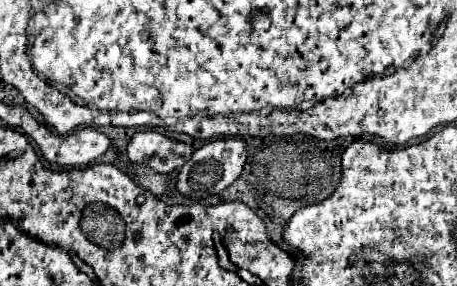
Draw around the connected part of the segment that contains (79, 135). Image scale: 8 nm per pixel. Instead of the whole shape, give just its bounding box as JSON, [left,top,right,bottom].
[17,108,109,166]

